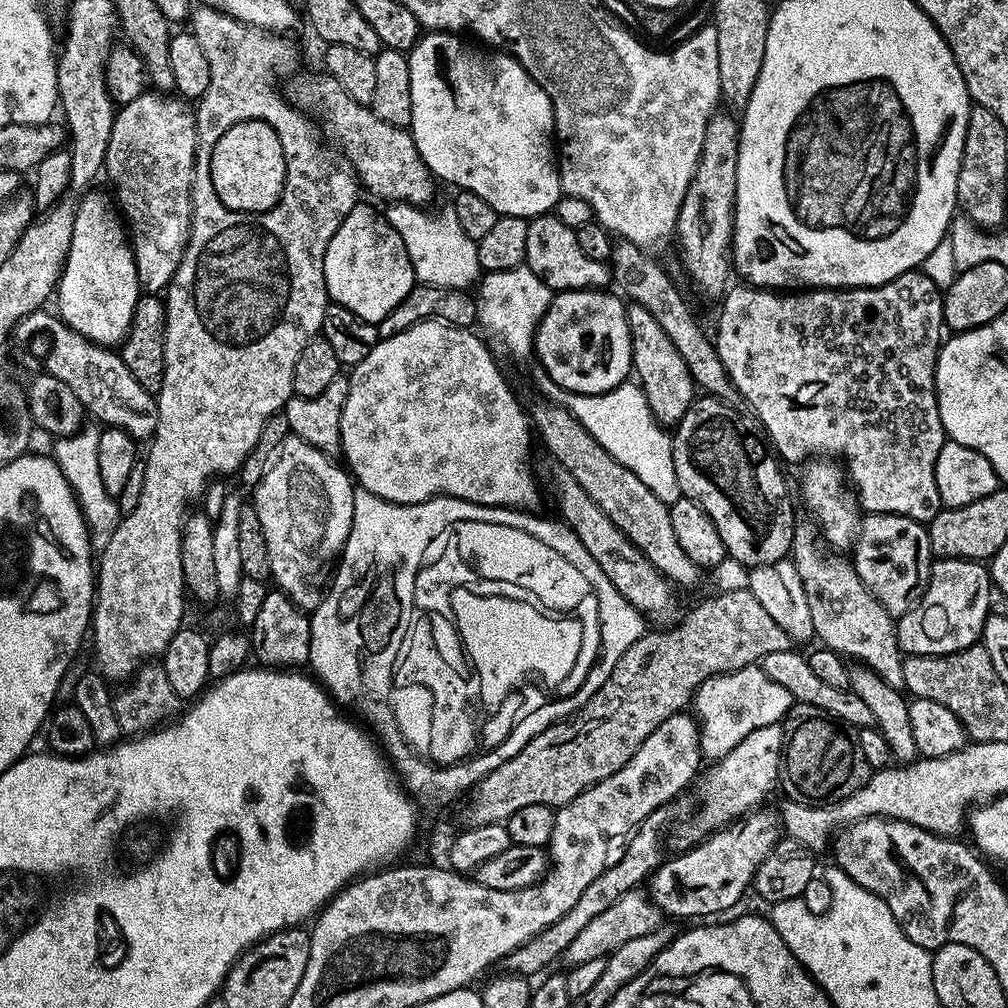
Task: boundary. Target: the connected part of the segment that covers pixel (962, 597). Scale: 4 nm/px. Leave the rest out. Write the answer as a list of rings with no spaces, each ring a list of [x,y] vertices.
[[[940,558],[932,565],[932,575],[922,595],[913,603],[912,609],[896,620],[898,646],[908,656],[949,656],[961,652],[977,643],[984,635],[984,624],[988,621],[992,604],[991,571],[978,560]]]

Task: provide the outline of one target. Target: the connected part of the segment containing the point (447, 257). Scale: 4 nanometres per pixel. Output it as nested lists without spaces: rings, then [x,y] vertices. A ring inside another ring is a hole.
[[[404,206],[401,208],[404,208],[400,212],[400,216],[404,220],[395,221],[394,227],[404,240],[417,281],[435,288],[471,289],[482,276],[476,253],[477,241],[462,239],[459,231],[453,230],[451,227],[448,229],[444,224],[436,225],[423,212],[425,210],[423,207]]]

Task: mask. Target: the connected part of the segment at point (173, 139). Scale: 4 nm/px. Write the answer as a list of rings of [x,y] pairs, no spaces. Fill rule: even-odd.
[[[146,90],[141,96],[134,98],[134,102],[119,105],[112,117],[110,142],[106,146],[102,169],[103,175],[108,175],[108,180],[116,191],[114,204],[122,213],[123,223],[130,233],[132,255],[136,258],[136,272],[140,276],[140,283],[152,294],[167,289],[171,284],[172,275],[180,264],[180,256],[188,244],[188,229],[192,222],[192,185],[198,168],[198,125],[193,109],[168,95],[172,94]]]

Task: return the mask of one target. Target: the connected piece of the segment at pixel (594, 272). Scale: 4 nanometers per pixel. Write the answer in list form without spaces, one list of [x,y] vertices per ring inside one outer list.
[[[555,214],[533,216],[528,220],[524,258],[527,267],[553,290],[600,290],[610,280],[609,265],[585,257],[579,248],[577,229],[564,225]]]

